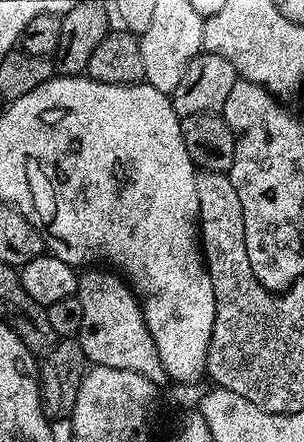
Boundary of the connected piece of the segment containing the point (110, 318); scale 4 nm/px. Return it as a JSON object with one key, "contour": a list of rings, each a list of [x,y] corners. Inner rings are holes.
{"contour":[[[92,267],[81,272],[77,278],[75,295],[82,308],[82,326],[77,343],[85,360],[95,366],[130,369],[155,380],[159,359],[139,298],[117,272],[108,271],[102,270],[102,267]]]}

